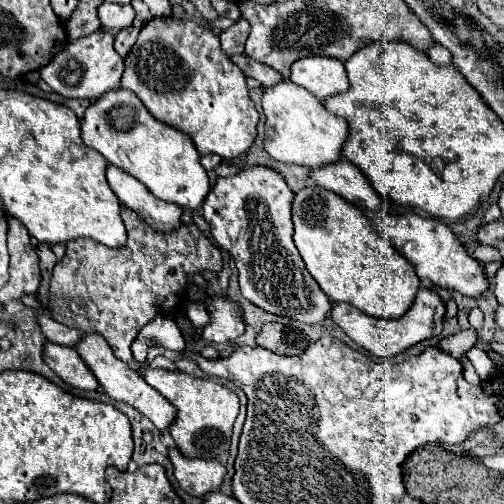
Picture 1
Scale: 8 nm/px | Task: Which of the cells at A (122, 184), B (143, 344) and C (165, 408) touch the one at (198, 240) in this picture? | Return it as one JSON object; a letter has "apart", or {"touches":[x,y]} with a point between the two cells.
{"A":{"touches":[148,223]},"B":{"touches":[140,330]},"C":{"touches":[110,348]}}

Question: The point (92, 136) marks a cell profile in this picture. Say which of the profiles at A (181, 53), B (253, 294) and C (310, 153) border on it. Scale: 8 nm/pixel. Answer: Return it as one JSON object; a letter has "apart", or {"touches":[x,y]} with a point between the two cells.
{"A":{"touches":[162,121]},"B":{"touches":[205,197]},"C":"apart"}

